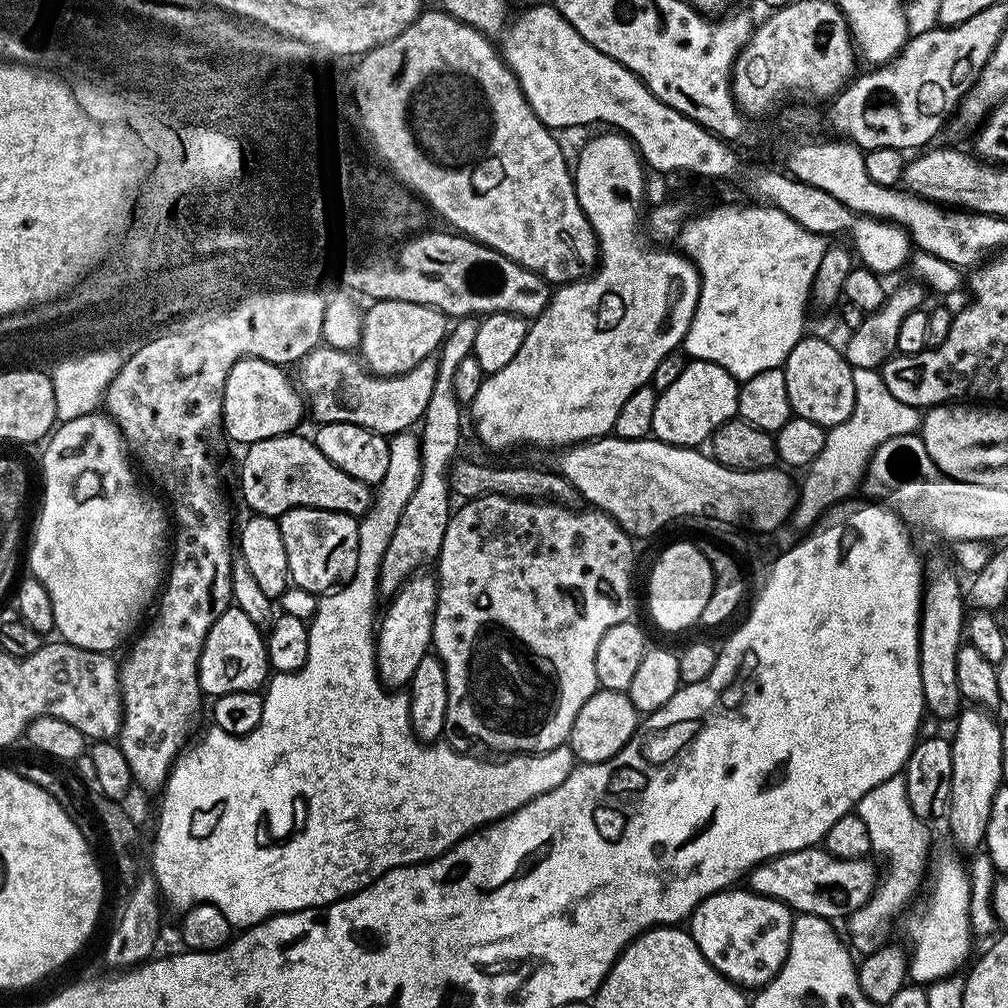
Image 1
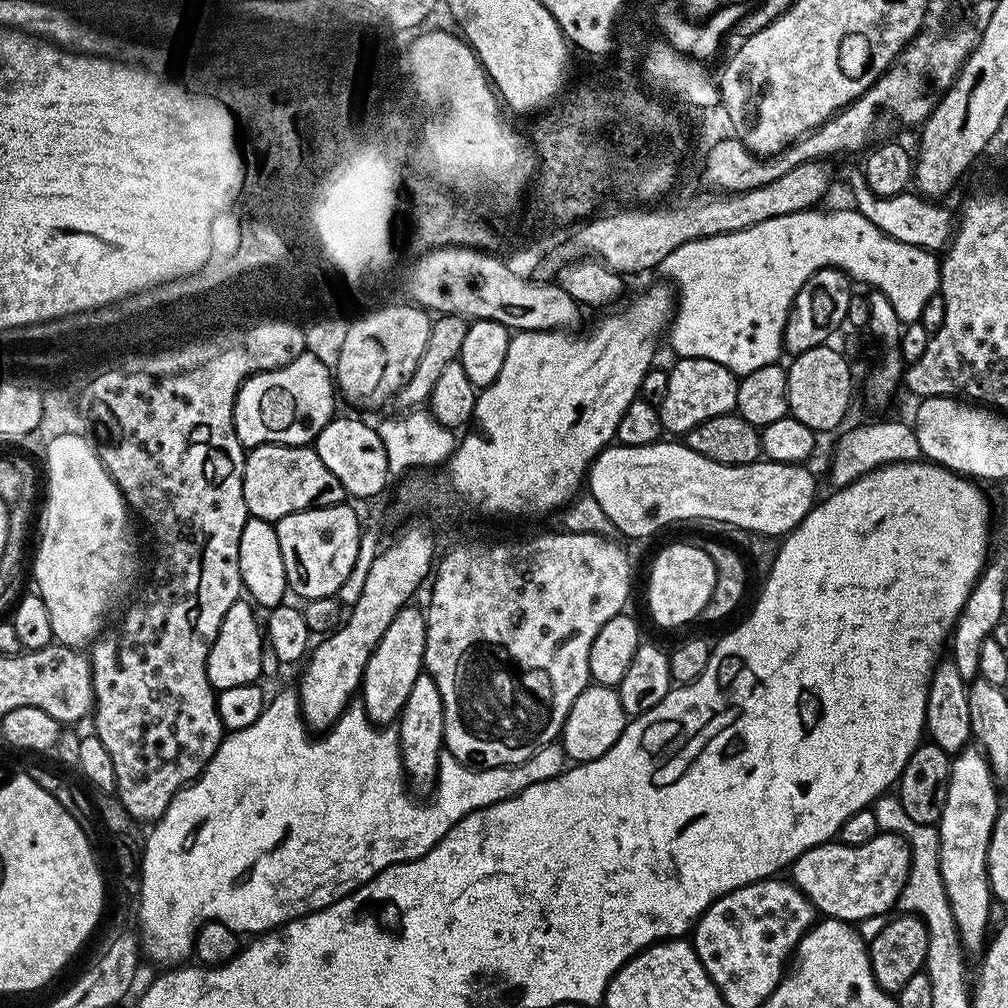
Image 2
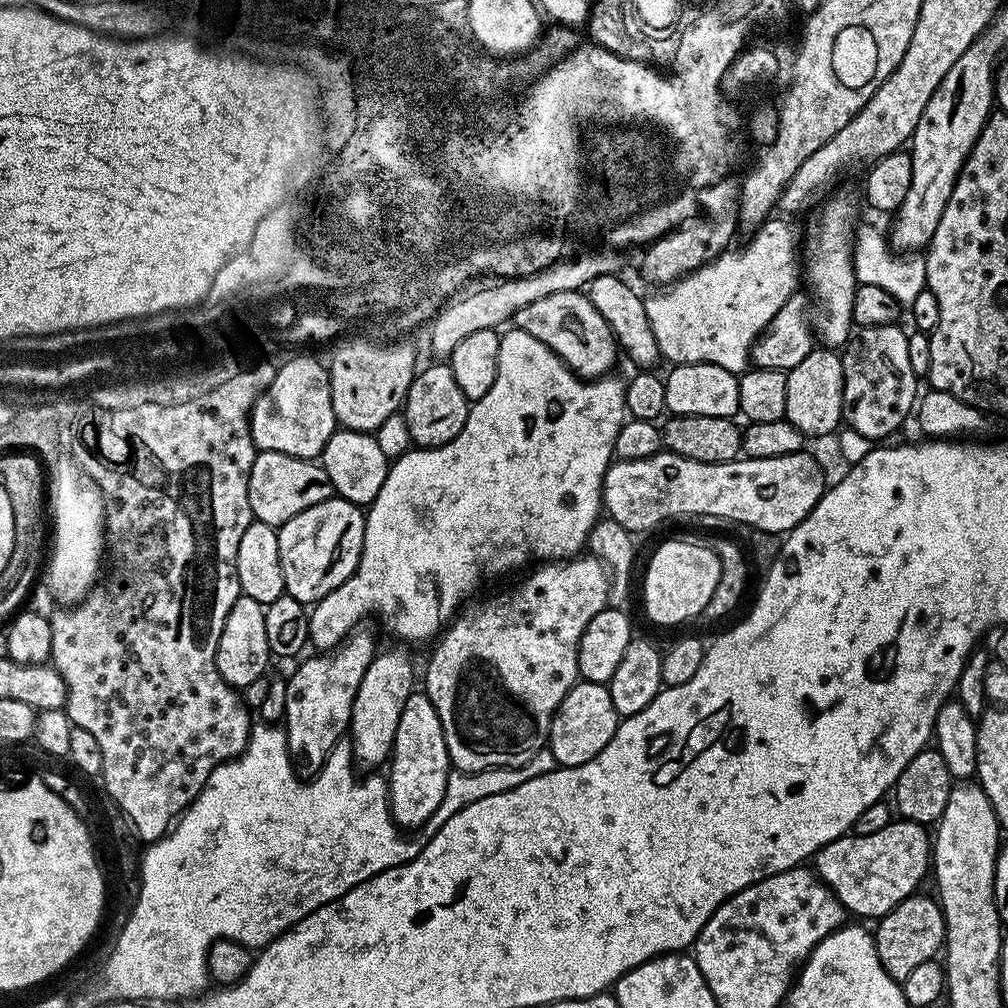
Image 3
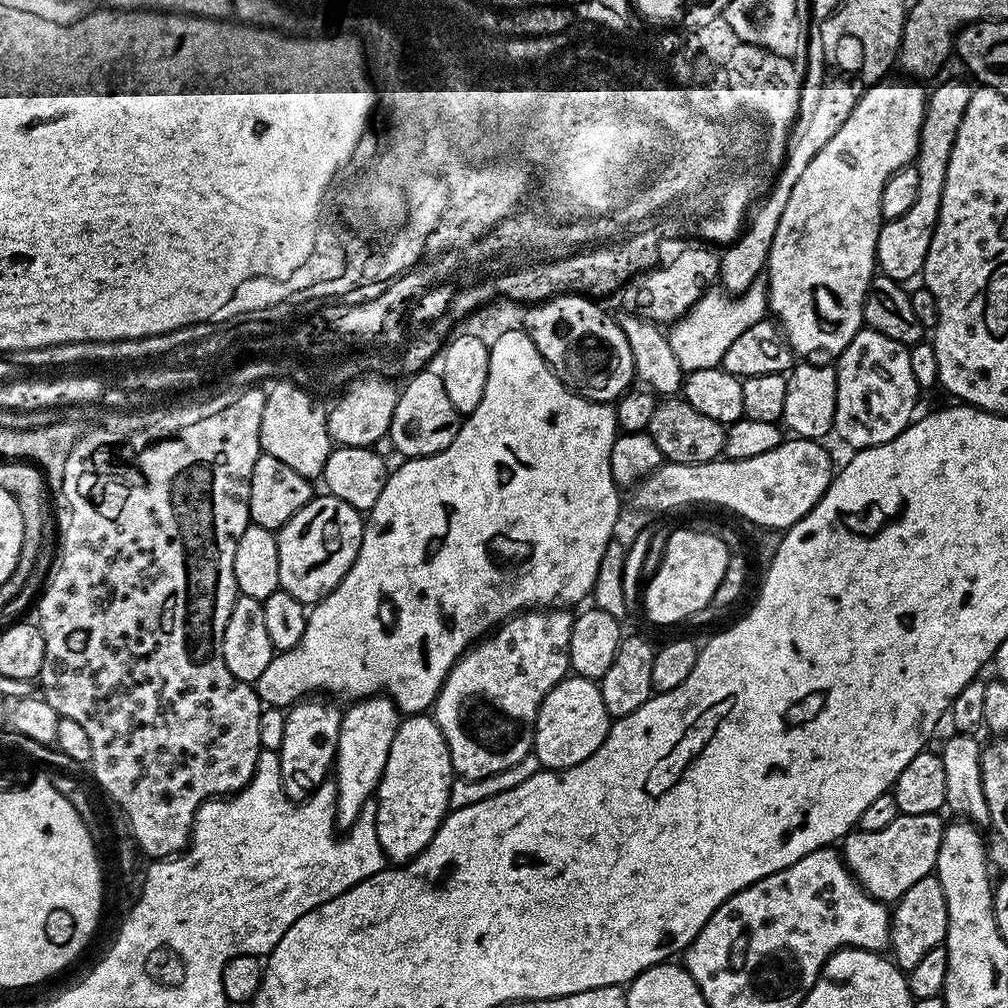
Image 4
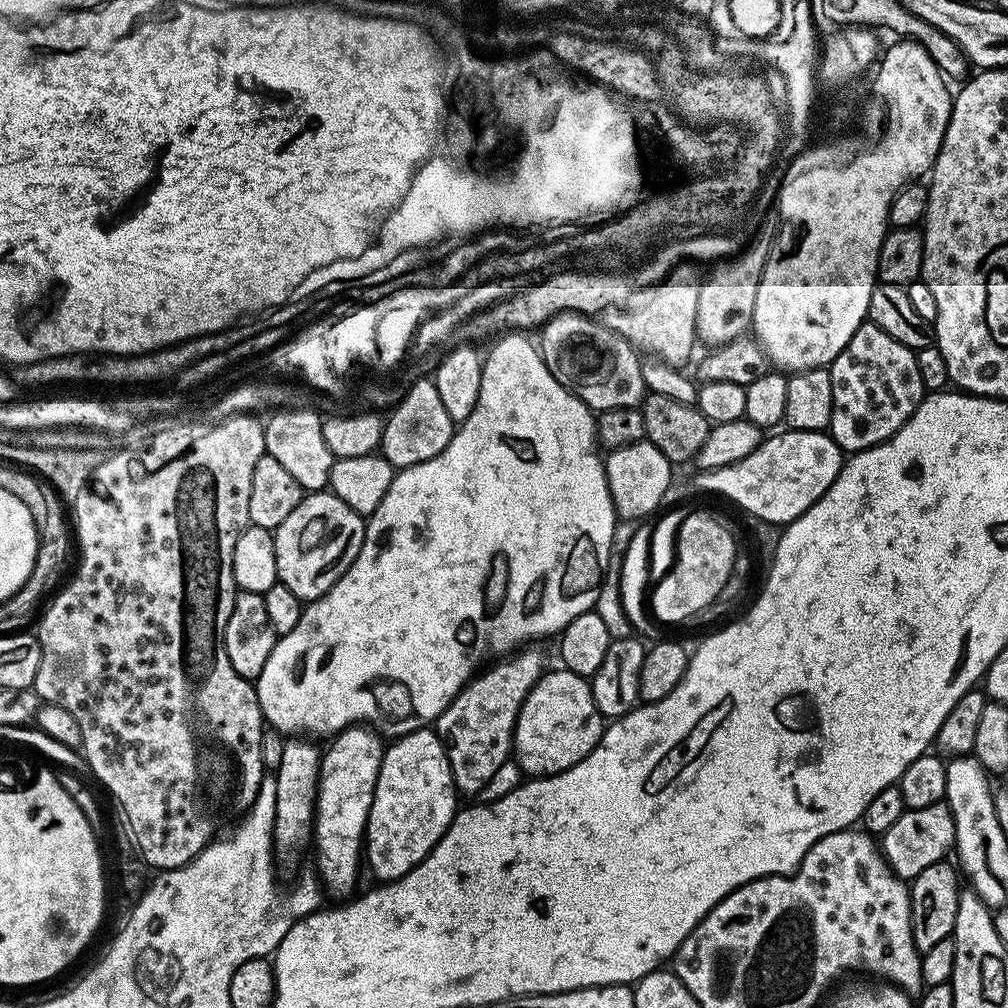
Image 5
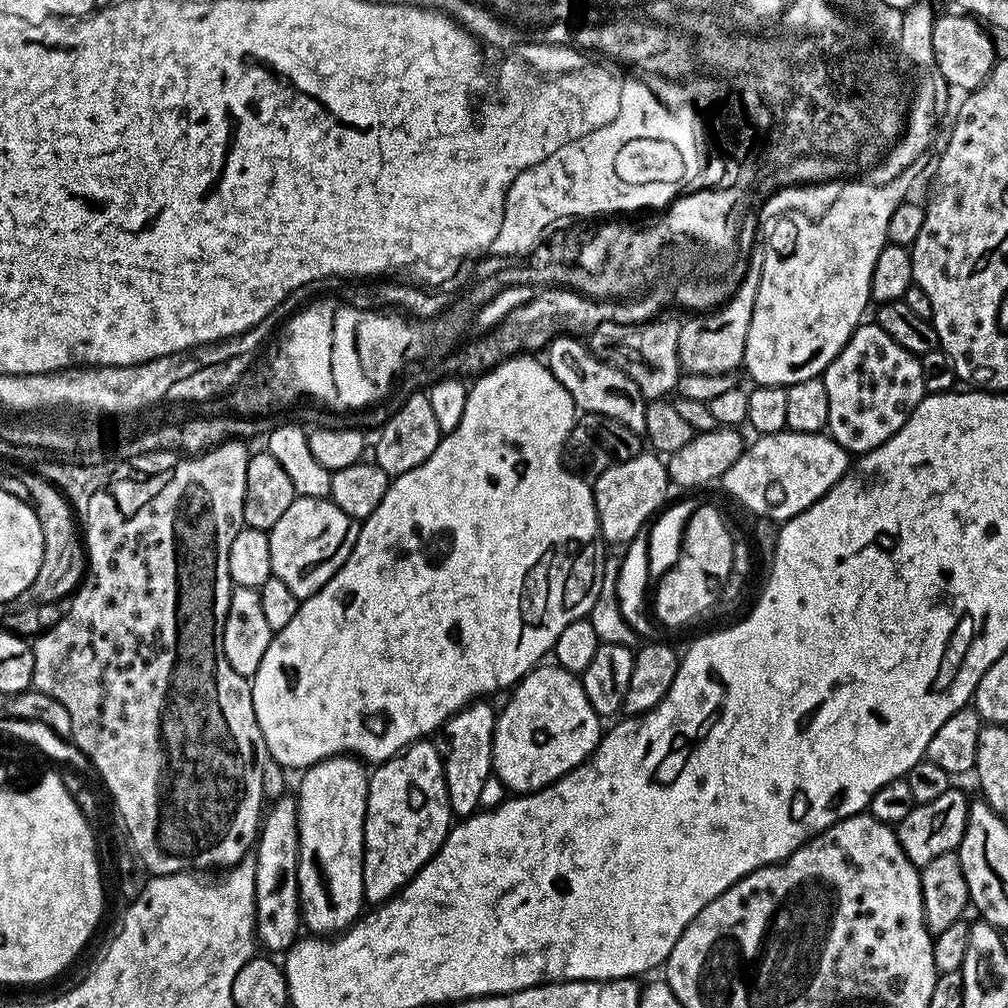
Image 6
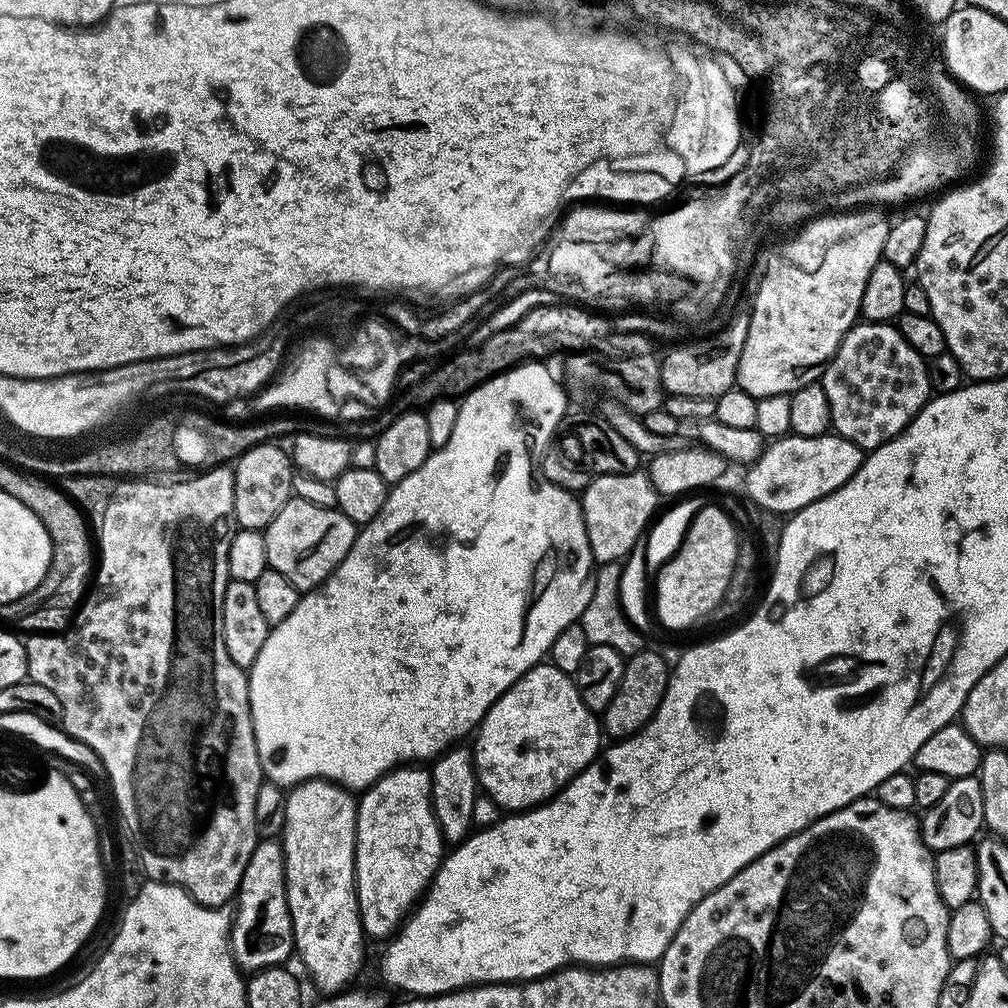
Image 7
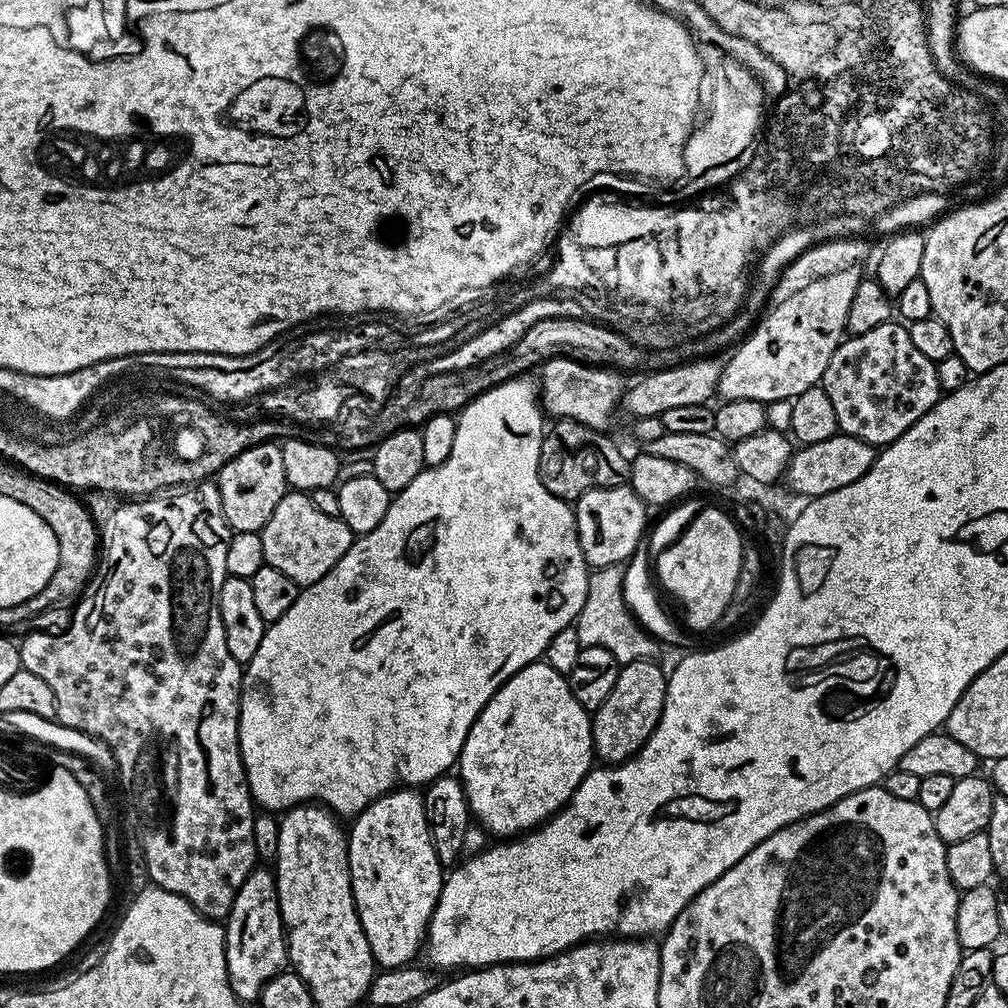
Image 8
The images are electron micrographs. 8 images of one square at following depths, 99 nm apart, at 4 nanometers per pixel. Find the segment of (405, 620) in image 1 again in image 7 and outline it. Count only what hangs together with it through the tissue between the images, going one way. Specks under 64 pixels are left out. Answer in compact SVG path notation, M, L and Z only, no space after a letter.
M307 780L285 795L282 843L292 943L295 955L300 955L305 970L324 994L344 991L364 964L366 937L356 901L357 803L349 789L332 780Z

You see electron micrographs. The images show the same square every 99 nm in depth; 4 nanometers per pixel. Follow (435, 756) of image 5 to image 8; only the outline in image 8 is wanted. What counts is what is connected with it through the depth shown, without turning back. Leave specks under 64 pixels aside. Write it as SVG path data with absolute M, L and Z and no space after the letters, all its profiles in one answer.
M397 788L395 792L387 792L385 796L380 796L370 806L366 806L351 821L352 829L347 829L348 837L348 869L350 870L350 882L352 883L352 897L356 903L356 913L360 919L362 930L366 934L366 942L370 942L372 959L381 969L386 968L406 968L413 963L416 955L421 955L426 944L428 935L428 923L432 920L432 915L436 909L436 903L440 897L440 891L444 885L446 875L445 869L438 862L438 854L434 854L434 842L426 822L426 810L424 809L424 797L419 791L411 788Z

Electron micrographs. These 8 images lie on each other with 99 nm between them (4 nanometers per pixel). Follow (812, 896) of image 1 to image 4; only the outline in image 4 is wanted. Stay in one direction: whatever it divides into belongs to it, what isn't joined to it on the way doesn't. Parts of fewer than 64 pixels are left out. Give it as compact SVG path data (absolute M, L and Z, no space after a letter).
M935 812L898 815L886 830L853 830L842 841L844 865L868 895L876 900L898 902L918 878L933 875L946 827L940 818Z

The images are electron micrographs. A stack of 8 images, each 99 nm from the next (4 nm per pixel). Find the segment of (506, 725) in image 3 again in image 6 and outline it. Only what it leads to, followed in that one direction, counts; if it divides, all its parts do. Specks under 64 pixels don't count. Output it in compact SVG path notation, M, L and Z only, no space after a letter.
M473 702L461 712L456 712L445 722L442 735L448 739L448 752L443 753L444 777L448 791L448 805L456 818L467 818L480 808L478 797L482 794L482 782L486 782L492 771L492 743L497 709L488 702Z

